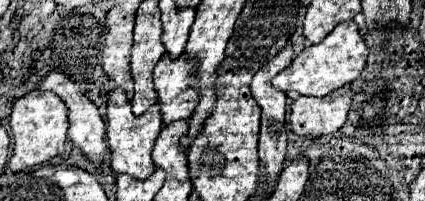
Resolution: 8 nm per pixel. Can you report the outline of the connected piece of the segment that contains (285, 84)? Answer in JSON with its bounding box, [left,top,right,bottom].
[272,20,368,98]

